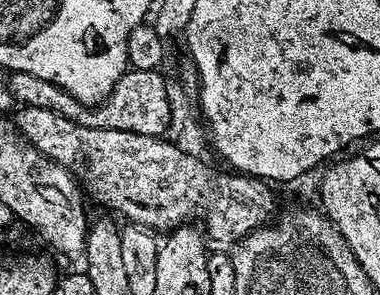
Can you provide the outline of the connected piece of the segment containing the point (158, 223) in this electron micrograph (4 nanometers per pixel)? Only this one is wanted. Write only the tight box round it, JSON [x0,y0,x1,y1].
[16,106,274,254]

